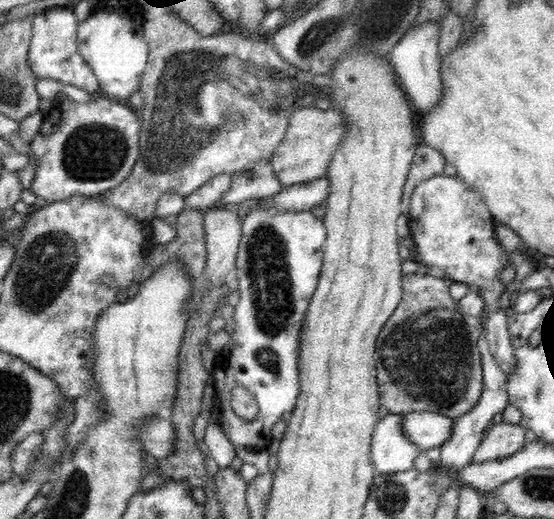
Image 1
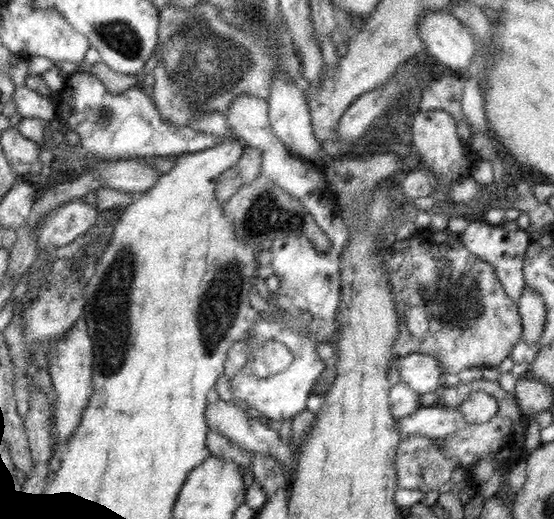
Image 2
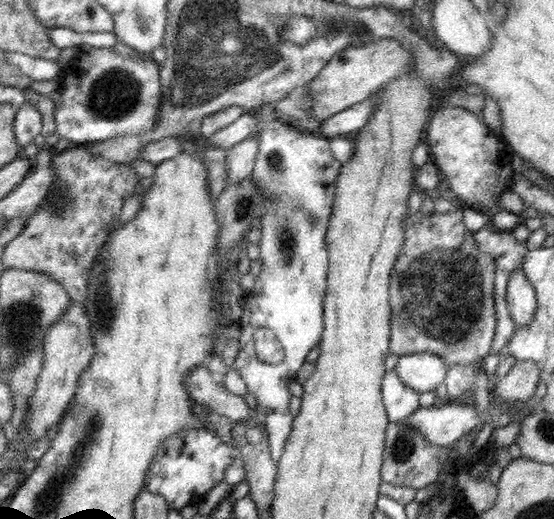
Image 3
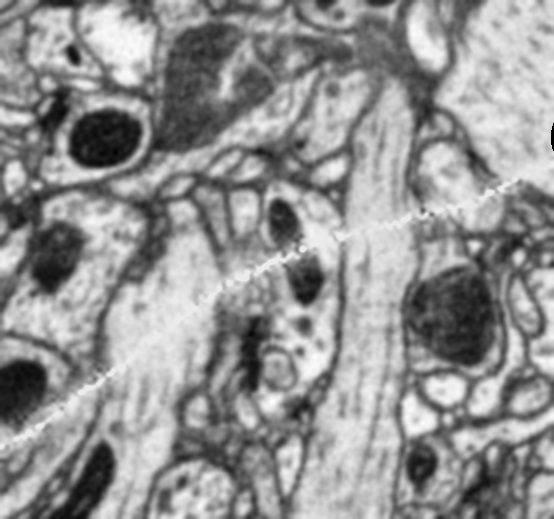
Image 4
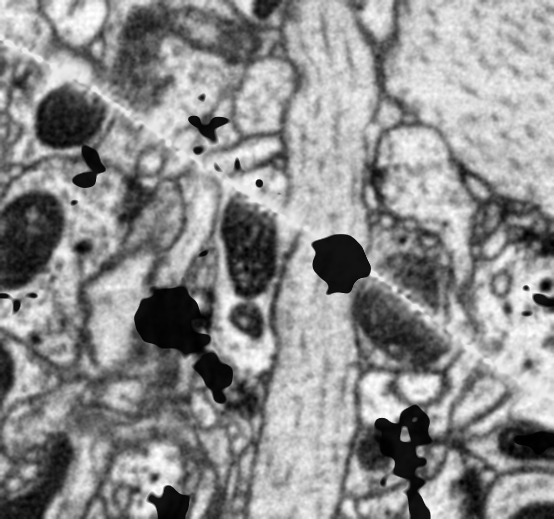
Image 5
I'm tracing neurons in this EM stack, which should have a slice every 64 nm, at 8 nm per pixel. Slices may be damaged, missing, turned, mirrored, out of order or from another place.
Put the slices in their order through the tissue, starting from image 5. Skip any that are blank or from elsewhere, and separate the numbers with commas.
5, 1, 4, 3, 2

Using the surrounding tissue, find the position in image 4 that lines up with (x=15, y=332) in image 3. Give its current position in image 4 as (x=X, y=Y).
(x=16, y=396)

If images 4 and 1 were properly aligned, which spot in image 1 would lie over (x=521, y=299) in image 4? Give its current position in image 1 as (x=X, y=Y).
(x=502, y=344)

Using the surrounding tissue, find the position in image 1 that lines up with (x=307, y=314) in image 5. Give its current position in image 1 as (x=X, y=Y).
(x=326, y=354)

